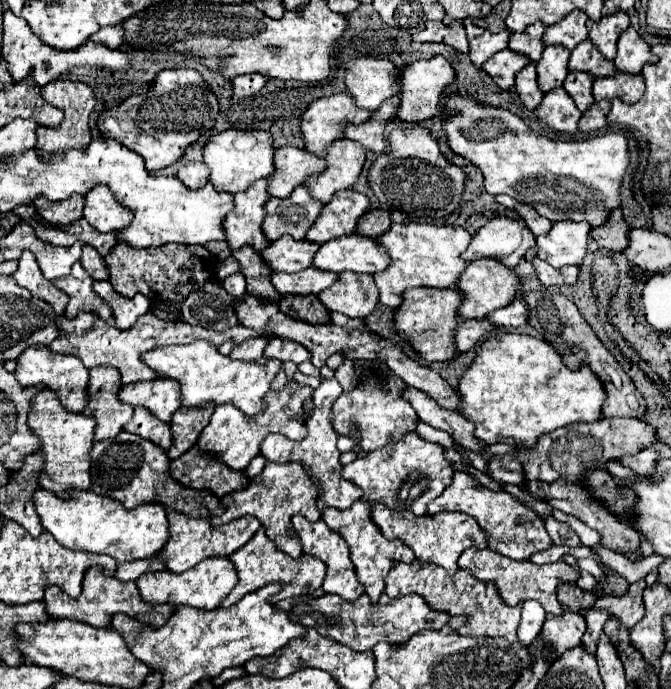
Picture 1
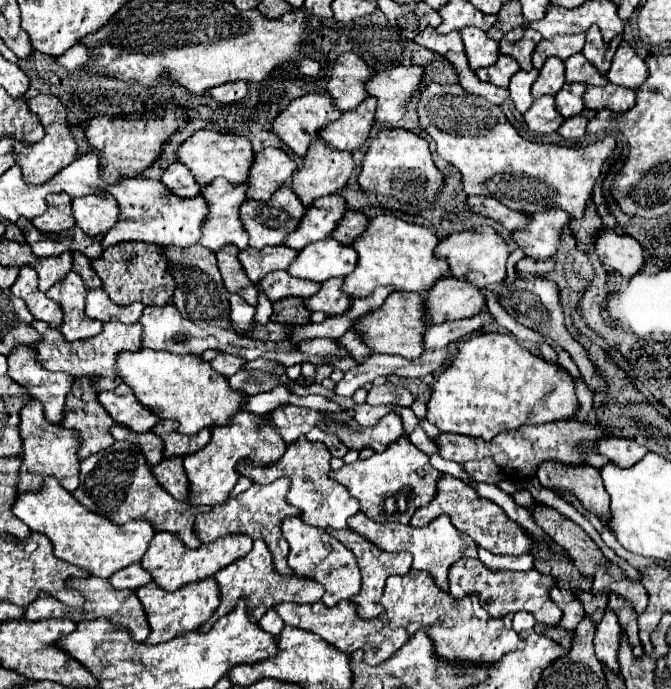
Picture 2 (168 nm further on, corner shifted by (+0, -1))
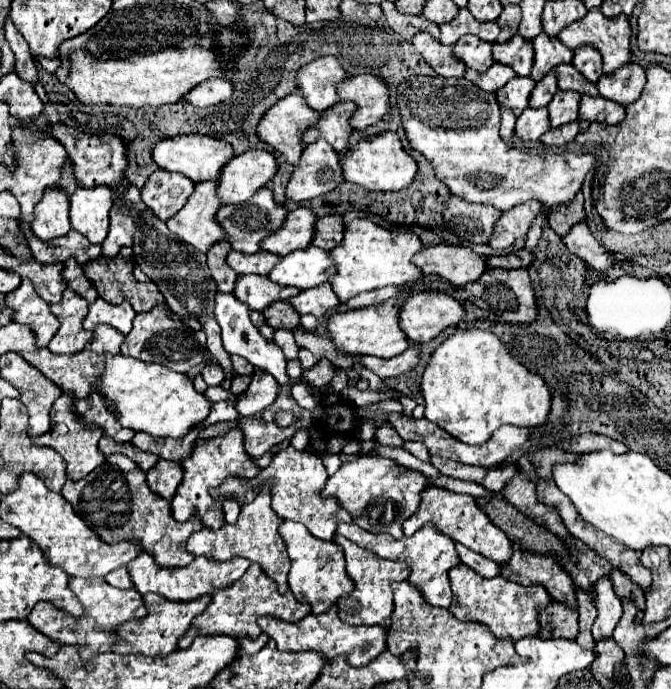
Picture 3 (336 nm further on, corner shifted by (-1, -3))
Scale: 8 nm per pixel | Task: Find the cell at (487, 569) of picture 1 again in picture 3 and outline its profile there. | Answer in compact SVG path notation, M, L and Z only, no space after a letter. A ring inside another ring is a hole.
M457 565L449 571L449 581L453 589L453 603L449 611L461 619L461 621L479 621L485 623L497 639L511 637L513 641L527 637L527 635L541 635L541 623L539 615L541 611L551 603L549 593L541 585L519 585L505 577L493 577L485 579L477 575L471 567Z

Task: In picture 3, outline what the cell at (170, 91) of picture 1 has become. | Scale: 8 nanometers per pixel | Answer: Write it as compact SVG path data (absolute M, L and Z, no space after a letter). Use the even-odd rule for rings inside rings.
M57 123L49 129L49 135L53 135L57 141L63 143L67 149L69 159L73 161L75 177L81 187L95 187L95 185L107 185L111 189L117 189L117 183L125 179L125 141L119 135L103 133L103 135L87 135L75 127L67 127L63 123Z

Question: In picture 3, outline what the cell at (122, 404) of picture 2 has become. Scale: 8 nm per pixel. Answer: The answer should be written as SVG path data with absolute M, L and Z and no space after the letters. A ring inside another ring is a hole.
M91 393L85 399L77 399L75 411L85 423L95 423L95 425L103 427L105 435L109 435L117 443L127 443L137 433L137 431L129 431L129 429L121 427L117 423L117 417L113 415L113 411L109 411L105 407L105 399L101 399L101 395L97 395L97 393Z

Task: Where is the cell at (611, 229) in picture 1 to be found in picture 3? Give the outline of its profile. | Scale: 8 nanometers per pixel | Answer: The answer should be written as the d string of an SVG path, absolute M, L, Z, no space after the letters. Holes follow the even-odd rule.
M579 193L569 205L561 205L561 207L553 207L553 211L549 211L547 215L551 229L565 237L567 231L571 231L573 225L585 221L585 209L583 209L583 193Z

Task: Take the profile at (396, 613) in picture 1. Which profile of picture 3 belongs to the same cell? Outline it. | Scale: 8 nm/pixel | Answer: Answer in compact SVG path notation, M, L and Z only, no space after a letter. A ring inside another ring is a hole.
M333 605L329 611L321 613L321 615L307 615L305 619L301 619L301 623L285 623L281 619L273 619L273 617L259 617L257 619L259 627L277 643L277 649L281 651L319 651L323 653L327 659L333 659L337 655L345 655L349 665L353 667L365 667L369 665L377 655L381 655L383 647L377 649L373 639L371 639L371 627L355 627L349 625L345 621L339 619L339 609Z

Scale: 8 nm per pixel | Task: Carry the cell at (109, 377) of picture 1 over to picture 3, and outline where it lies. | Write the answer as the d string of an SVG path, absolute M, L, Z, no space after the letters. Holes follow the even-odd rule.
M61 395L51 407L51 413L53 413L51 417L53 417L55 427L51 427L51 431L41 437L33 437L33 443L53 447L59 455L63 455L63 459L67 461L67 477L77 481L77 479L83 479L87 473L91 473L95 467L99 467L105 461L105 455L97 447L99 439L103 437L101 427L81 427L81 419L77 419L73 415L73 411L69 411L69 407L73 407L73 403L75 403L75 399L69 399L69 395ZM63 425L67 431L59 431L59 427L63 427Z

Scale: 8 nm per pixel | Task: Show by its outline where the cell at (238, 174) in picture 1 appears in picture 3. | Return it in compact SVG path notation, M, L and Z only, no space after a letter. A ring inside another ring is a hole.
M177 135L173 139L163 139L157 143L157 147L153 147L153 159L161 169L173 171L173 173L181 173L185 177L189 177L193 183L201 183L201 181L217 181L221 177L221 167L225 167L225 163L229 163L229 159L233 159L233 147L223 141L223 139L213 139L209 135Z

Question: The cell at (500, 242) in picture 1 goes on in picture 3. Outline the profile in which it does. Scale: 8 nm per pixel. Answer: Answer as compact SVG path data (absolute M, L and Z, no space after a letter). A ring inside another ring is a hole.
M433 245L425 247L417 257L413 257L413 263L423 271L423 275L439 275L453 285L467 285L483 275L485 257L475 253L471 247L465 245Z

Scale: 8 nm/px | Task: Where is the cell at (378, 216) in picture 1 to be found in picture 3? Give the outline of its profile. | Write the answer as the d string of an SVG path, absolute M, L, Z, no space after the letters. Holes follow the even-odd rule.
M327 215L327 217L319 217L317 225L315 225L315 237L313 237L313 245L331 251L333 247L337 247L343 239L343 231L345 231L345 221L341 215Z

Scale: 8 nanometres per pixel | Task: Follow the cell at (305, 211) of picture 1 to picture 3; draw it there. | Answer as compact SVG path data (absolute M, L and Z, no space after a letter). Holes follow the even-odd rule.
M269 187L257 191L249 201L239 203L239 205L223 205L217 211L217 221L221 223L221 227L225 229L225 233L229 235L229 243L235 251L245 251L245 253L257 253L261 249L261 241L269 235L273 235L273 231L279 231L281 223L285 223L285 215L287 209L275 203L273 191Z

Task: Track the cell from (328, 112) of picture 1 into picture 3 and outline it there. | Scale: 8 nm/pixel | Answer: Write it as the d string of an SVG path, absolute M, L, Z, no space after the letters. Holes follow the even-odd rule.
M293 93L293 95L287 95L283 99L279 99L265 115L263 119L259 121L257 125L257 135L261 141L269 143L273 149L277 149L281 155L285 155L287 163L291 165L297 165L299 163L299 157L301 157L301 151L303 151L303 143L301 143L301 135L313 127L313 123L317 123L317 119L321 119L321 113L319 111L313 111L307 103L305 103L305 97L299 95L299 93Z

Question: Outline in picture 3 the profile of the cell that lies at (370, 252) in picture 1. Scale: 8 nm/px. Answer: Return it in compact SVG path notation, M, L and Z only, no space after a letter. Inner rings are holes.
M309 245L285 255L269 277L281 285L311 289L333 277L333 261L325 249Z

